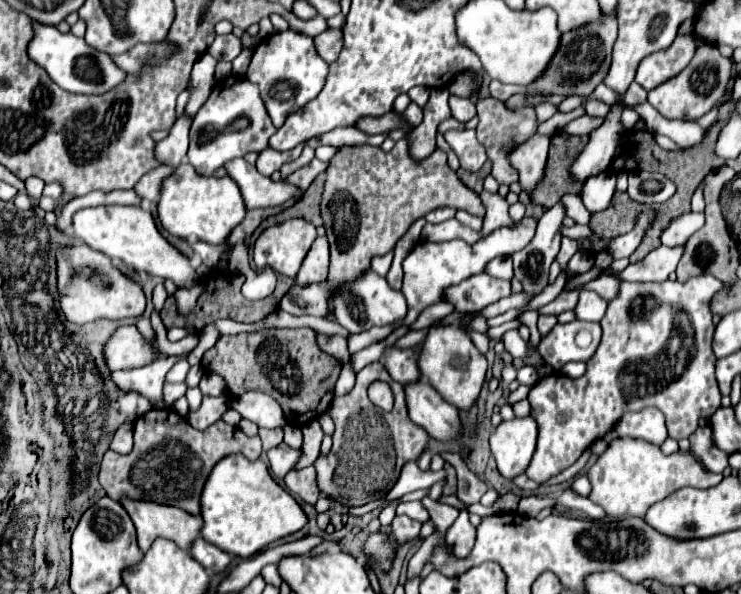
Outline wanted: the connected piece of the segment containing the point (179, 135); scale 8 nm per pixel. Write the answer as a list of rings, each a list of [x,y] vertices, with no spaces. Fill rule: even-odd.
[[[179,116],[175,126],[169,132],[169,138],[165,138],[163,142],[157,142],[157,148],[155,148],[157,158],[167,162],[167,166],[171,166],[173,170],[187,156],[187,136],[191,128],[191,120],[193,116]]]

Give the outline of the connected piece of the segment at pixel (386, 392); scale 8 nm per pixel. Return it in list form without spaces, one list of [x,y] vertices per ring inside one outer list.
[[[373,382],[368,388],[368,396],[375,406],[379,406],[385,412],[389,412],[393,408],[393,392],[385,382]]]

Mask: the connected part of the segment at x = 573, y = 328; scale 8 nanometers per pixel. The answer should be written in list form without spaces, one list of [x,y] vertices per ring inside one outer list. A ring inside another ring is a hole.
[[[575,320],[569,324],[555,324],[555,328],[541,338],[537,350],[547,360],[555,370],[561,370],[567,362],[587,362],[601,340],[601,326],[595,322],[583,322]],[[579,332],[589,332],[591,334],[591,344],[579,346],[577,344],[577,334]]]

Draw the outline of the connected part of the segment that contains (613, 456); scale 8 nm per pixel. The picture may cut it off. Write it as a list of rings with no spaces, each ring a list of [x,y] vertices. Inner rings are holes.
[[[617,438],[609,444],[603,456],[593,464],[591,472],[587,474],[591,480],[591,498],[599,504],[607,516],[611,518],[625,518],[625,516],[645,516],[647,510],[683,486],[697,486],[697,488],[711,488],[723,480],[723,474],[709,472],[699,460],[689,452],[681,454],[675,452],[665,456],[659,446],[647,444],[643,440],[623,440]]]

